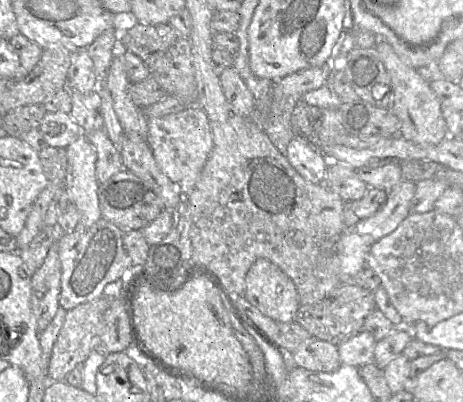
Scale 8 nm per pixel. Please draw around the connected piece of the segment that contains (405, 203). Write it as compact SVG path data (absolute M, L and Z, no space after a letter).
M400 181L388 191L386 203L372 217L347 230L369 235L374 241L390 234L410 214L415 189L415 182Z

